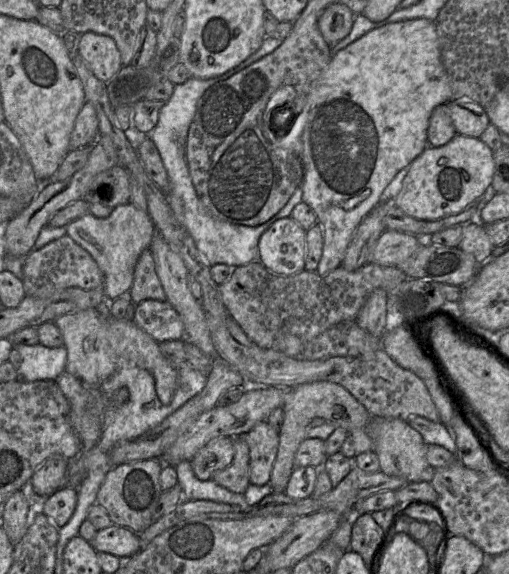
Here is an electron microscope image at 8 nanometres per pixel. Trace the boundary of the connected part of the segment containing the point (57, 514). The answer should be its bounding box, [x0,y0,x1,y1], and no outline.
[37,486,77,527]

